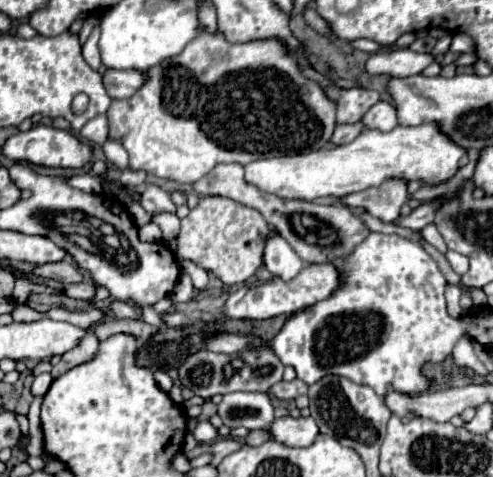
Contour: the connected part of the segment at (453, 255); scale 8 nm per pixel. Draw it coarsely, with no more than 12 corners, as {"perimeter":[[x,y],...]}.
{"perimeter":[[448,251],[450,267],[464,275],[470,267],[468,257],[456,251]]}

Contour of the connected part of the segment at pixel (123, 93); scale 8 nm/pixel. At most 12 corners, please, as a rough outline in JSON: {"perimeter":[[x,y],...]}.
{"perimeter":[[138,69],[104,75],[112,99],[132,97],[148,75]]}

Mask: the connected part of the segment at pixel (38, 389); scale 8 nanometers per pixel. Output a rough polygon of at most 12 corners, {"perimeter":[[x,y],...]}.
{"perimeter":[[42,373],[32,383],[34,397],[44,395],[52,383],[50,373]]}

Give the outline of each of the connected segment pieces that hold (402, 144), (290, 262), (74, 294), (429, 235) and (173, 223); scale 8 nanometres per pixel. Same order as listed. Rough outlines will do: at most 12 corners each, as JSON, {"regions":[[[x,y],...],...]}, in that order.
{"regions":[[[434,123],[246,165],[282,199],[388,179],[446,183],[466,153]],[[280,235],[268,239],[264,265],[284,281],[304,267]],[[92,281],[64,285],[64,293],[72,299],[92,301],[96,285]],[[434,223],[422,229],[424,239],[446,253],[446,243]],[[158,213],[152,221],[166,241],[178,237],[180,219],[174,213]]]}

